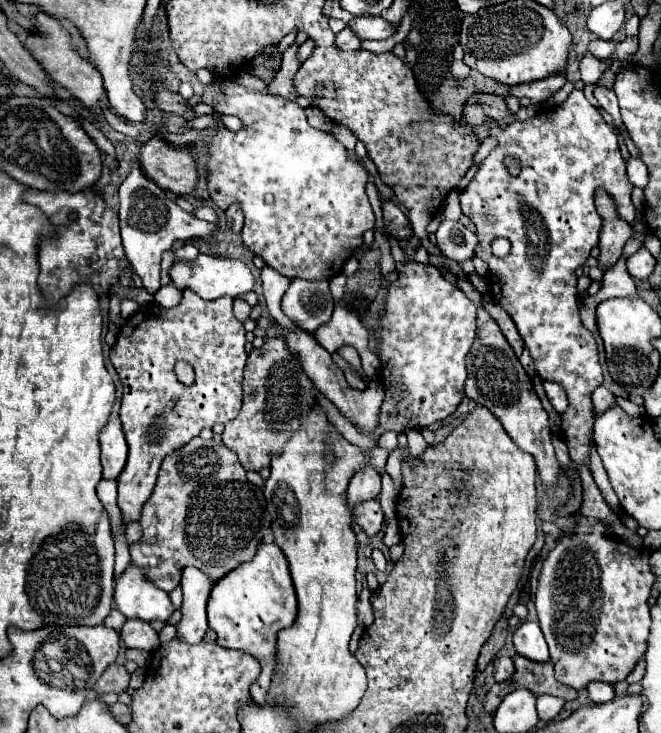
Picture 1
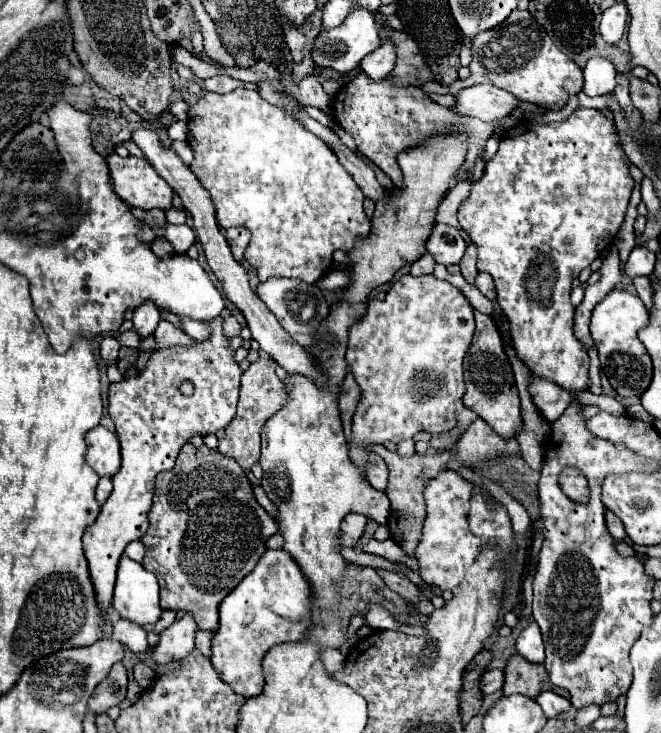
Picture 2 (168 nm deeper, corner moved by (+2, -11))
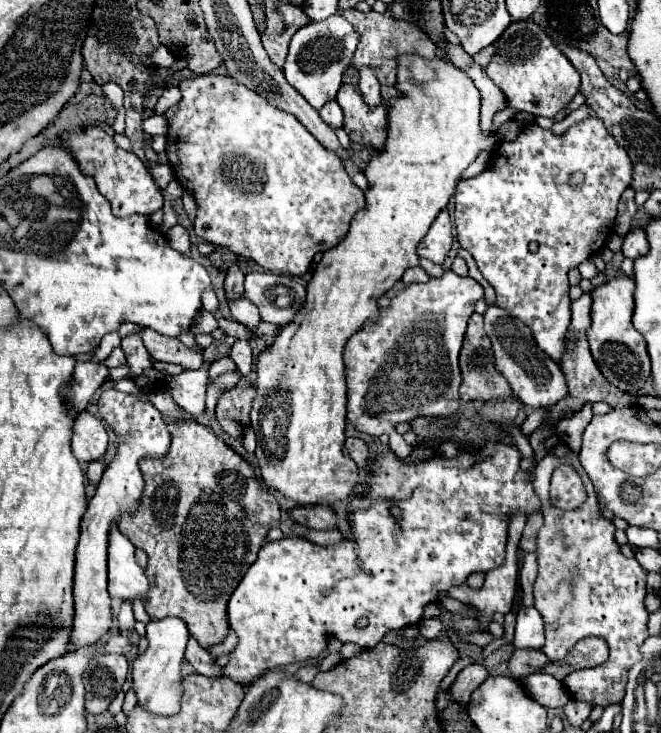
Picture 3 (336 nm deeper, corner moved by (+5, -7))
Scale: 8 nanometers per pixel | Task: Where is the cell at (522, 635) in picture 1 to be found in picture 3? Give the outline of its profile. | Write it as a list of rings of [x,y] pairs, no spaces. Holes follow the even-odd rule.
[[[520,607],[516,615],[514,647],[520,647],[520,649],[544,647],[544,621],[534,607]]]

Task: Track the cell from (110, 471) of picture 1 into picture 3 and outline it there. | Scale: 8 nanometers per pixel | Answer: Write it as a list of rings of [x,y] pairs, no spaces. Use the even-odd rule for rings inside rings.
[[[80,411],[72,427],[72,453],[80,463],[96,461],[108,447],[108,435],[100,419],[88,411]]]

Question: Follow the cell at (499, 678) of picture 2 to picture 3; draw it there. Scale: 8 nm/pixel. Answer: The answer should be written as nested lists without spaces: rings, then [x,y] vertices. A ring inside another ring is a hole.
[[[472,663],[472,665],[464,667],[460,671],[460,675],[456,677],[454,685],[448,689],[448,693],[452,695],[452,701],[454,703],[460,703],[460,705],[466,705],[470,701],[472,691],[478,689],[484,683],[486,677],[488,677],[486,667],[482,667],[478,663]]]

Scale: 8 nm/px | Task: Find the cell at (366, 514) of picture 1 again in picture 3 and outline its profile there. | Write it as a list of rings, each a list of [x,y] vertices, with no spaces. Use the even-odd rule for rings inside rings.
[[[316,505],[316,507],[292,507],[290,517],[294,523],[318,529],[318,531],[328,531],[328,529],[336,529],[336,515],[330,507],[326,505]]]

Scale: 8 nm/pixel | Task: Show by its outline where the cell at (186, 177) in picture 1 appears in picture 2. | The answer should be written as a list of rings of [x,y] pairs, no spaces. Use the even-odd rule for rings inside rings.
[[[115,151],[107,159],[113,191],[131,207],[139,209],[169,209],[173,201],[173,189],[157,175],[149,161],[139,157],[121,159]]]

